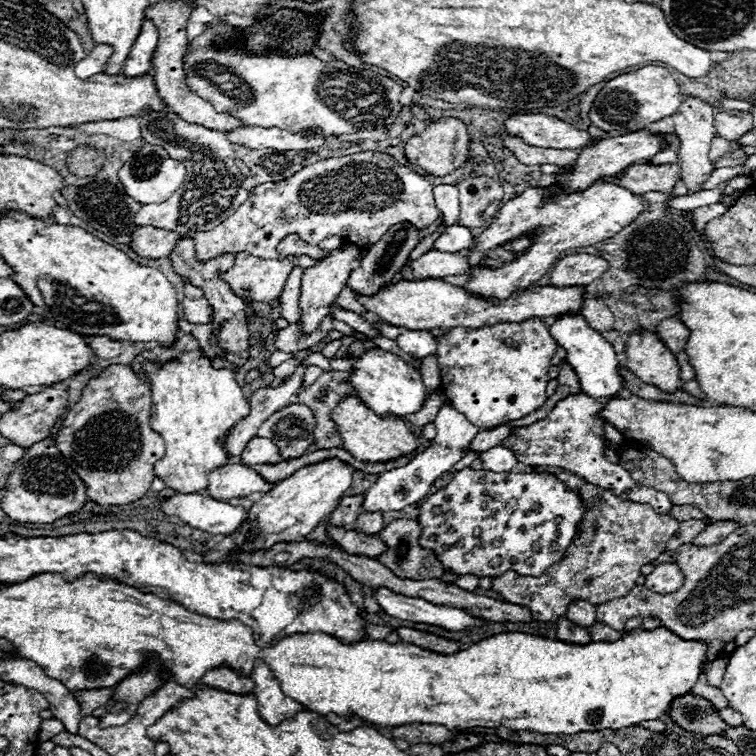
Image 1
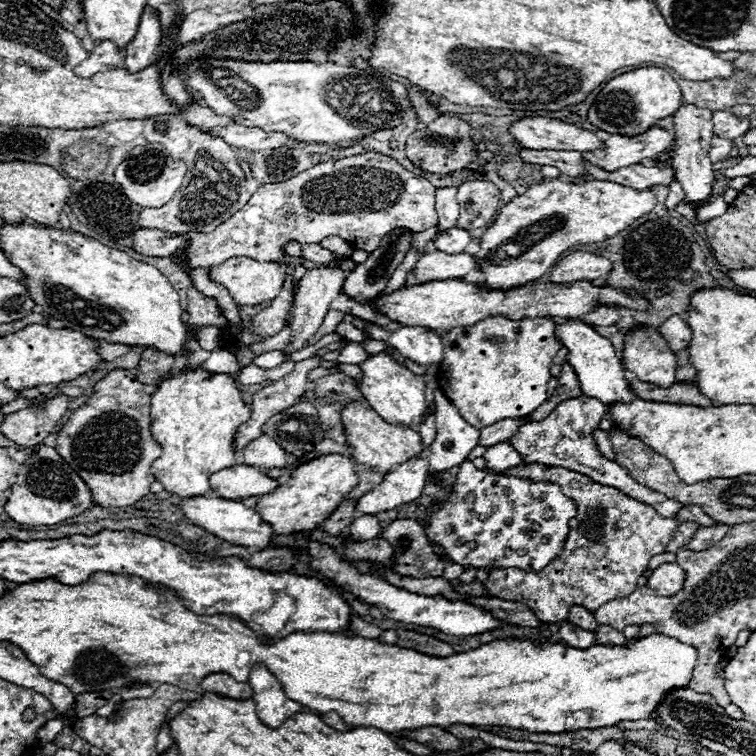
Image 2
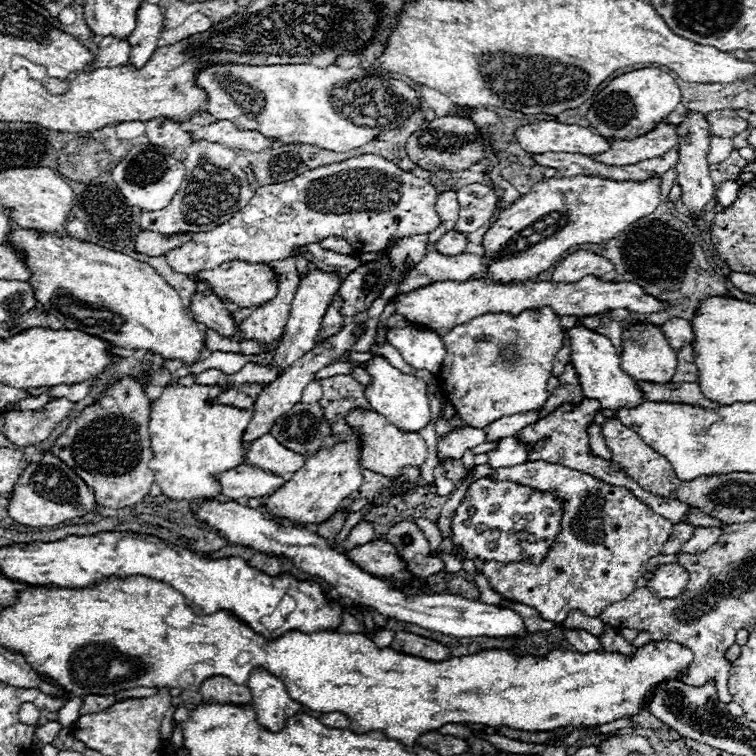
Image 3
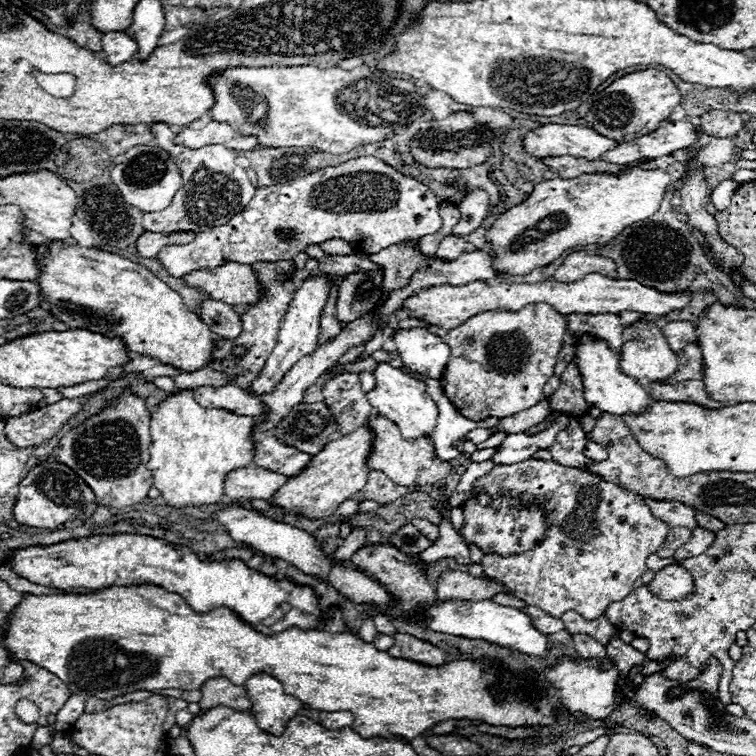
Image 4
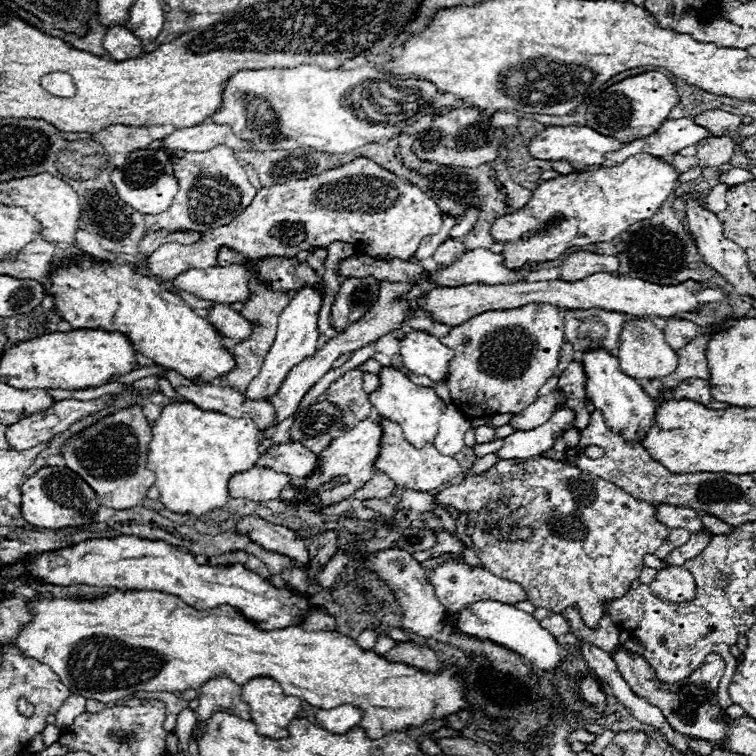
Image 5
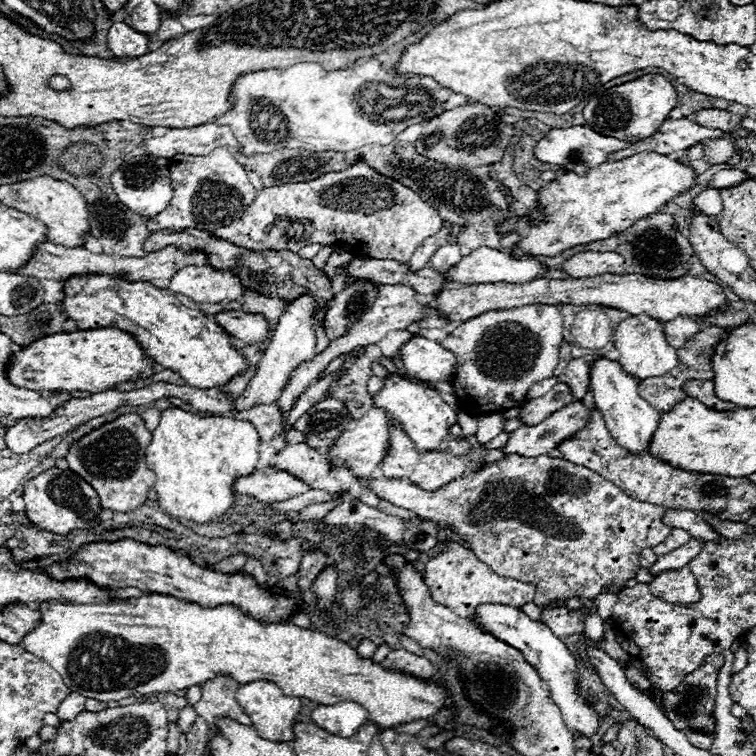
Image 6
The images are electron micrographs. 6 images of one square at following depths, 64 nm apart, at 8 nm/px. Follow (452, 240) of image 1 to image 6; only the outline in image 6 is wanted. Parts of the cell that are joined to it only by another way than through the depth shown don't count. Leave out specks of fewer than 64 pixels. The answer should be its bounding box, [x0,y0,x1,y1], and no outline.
[430,244,462,272]

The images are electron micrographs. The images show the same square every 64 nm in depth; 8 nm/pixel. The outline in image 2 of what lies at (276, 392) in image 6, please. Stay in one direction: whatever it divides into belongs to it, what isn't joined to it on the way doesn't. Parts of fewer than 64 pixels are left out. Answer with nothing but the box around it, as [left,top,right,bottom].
[284,264,346,354]

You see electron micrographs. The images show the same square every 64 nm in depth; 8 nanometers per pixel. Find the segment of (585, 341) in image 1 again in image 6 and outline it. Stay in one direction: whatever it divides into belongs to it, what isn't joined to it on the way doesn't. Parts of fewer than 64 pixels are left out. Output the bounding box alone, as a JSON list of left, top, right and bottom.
[590,358,660,452]

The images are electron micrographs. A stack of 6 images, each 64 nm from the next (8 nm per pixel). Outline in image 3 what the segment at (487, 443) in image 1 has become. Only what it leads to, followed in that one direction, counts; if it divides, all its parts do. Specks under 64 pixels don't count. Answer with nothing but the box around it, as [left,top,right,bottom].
[482,410,540,442]

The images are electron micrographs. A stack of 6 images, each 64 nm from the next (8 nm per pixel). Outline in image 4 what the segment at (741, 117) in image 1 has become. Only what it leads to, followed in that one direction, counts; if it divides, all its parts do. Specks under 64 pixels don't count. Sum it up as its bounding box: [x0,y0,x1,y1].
[700,112,744,138]

